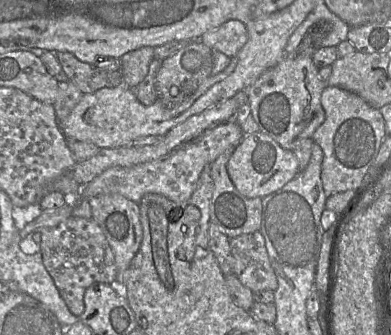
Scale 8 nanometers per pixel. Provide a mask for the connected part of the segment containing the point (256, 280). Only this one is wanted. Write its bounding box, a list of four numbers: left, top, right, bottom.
[230,231,278,292]

